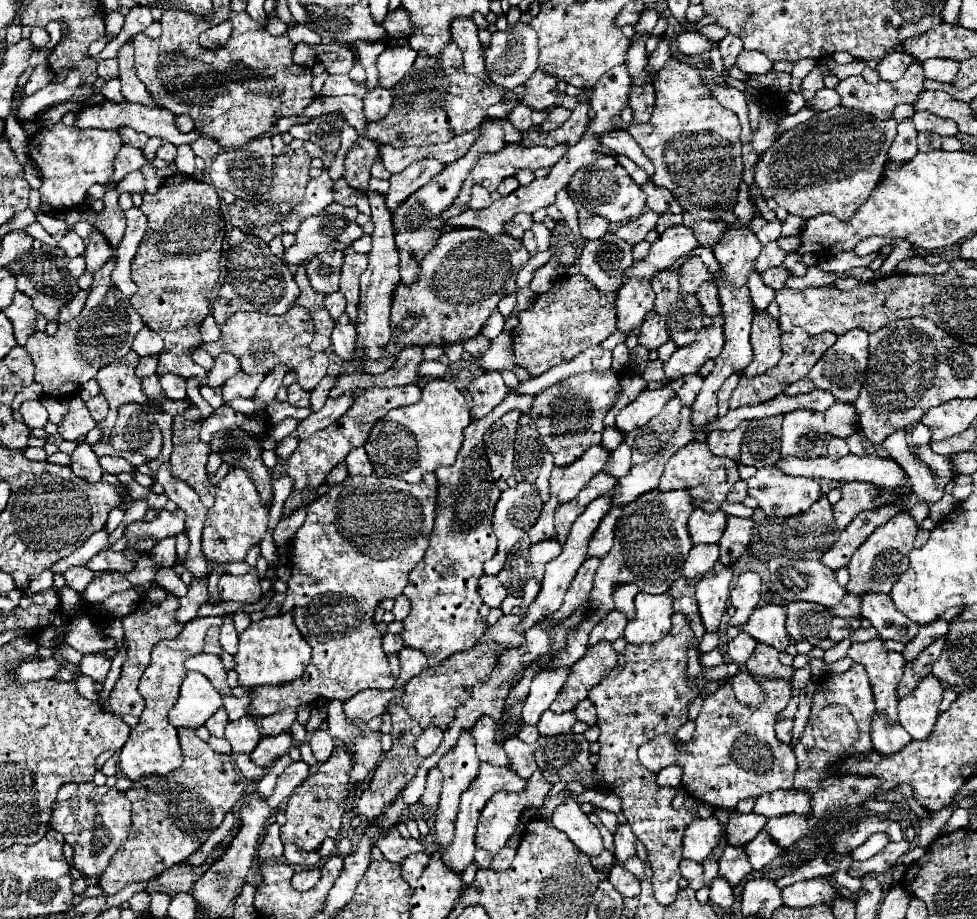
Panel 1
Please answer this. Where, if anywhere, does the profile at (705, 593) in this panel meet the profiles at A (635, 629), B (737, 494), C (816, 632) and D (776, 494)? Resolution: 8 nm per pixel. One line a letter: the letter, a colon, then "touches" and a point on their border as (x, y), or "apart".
A: apart
B: apart
C: apart
D: apart

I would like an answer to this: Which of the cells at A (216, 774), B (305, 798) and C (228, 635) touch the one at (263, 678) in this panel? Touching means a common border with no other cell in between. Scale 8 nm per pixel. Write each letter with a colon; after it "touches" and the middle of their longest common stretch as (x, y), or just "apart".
A: apart
B: apart
C: touches (237, 644)

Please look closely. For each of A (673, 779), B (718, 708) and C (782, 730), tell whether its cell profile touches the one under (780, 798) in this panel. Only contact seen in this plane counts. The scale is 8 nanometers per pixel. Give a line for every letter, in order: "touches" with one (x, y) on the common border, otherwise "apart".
A: apart
B: touches (775, 789)
C: apart

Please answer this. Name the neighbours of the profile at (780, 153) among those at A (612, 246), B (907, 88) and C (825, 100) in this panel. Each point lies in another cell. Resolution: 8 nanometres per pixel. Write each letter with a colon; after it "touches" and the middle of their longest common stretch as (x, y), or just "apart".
A: apart
B: touches (866, 112)
C: touches (830, 108)

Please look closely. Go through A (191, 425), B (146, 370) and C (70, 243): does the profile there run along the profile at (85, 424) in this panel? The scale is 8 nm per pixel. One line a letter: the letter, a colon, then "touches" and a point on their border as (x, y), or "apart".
A: apart
B: apart
C: apart

